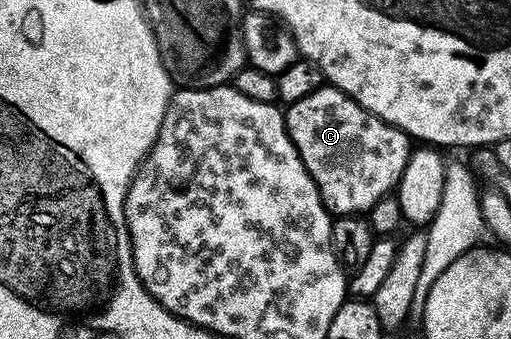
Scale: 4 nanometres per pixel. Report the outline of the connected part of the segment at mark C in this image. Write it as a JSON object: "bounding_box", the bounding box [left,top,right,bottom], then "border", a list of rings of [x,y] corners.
{"bounding_box":[284,84,414,216],"border":[[[323,84],[289,105],[284,123],[290,140],[298,148],[302,164],[306,164],[306,172],[310,172],[325,208],[333,216],[367,215],[372,206],[378,204],[378,200],[389,197],[400,185],[400,177],[414,149],[413,139],[409,138],[407,132],[378,115],[371,114],[355,102],[351,94],[345,94],[331,84]]]}

